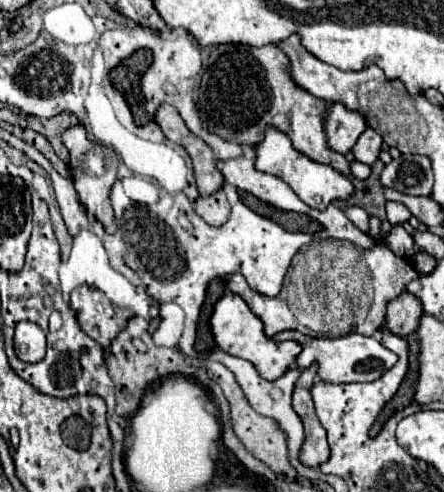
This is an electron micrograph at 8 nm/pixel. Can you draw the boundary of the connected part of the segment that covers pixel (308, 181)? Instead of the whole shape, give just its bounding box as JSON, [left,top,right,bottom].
[255,128,353,210]

